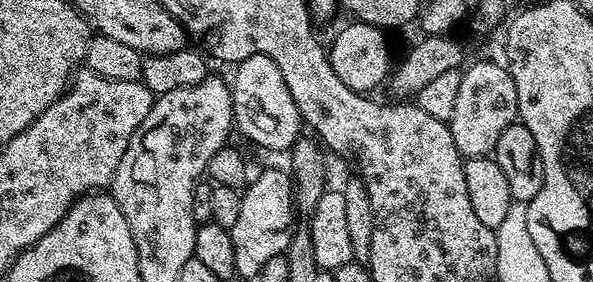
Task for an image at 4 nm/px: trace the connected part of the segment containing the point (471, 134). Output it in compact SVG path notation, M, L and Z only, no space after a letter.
M501 61L474 62L462 70L460 92L456 96L456 109L449 120L452 140L456 140L456 148L463 159L484 158L493 155L496 140L518 118L518 101L516 100L516 84L509 70Z

